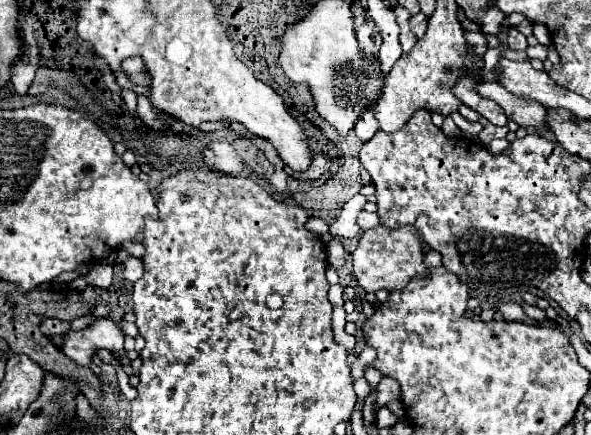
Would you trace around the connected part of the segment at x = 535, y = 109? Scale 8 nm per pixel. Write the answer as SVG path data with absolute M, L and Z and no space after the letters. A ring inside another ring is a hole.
M482 82L476 88L484 98L490 98L494 102L498 102L506 116L510 120L514 120L518 126L524 126L528 130L540 130L546 128L548 122L548 110L544 106L540 106L538 102L528 102L520 96L510 94L508 90L504 90L504 86L500 86L498 82Z

